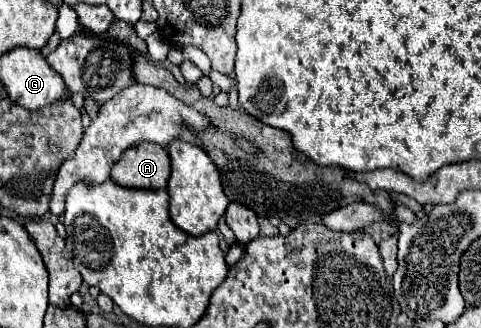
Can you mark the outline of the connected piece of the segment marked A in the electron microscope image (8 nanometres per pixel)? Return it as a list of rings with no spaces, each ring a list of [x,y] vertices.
[[[138,143],[136,147],[128,147],[124,155],[114,163],[110,171],[110,179],[122,187],[134,189],[166,189],[170,177],[170,157],[164,147],[156,147],[156,143]]]

